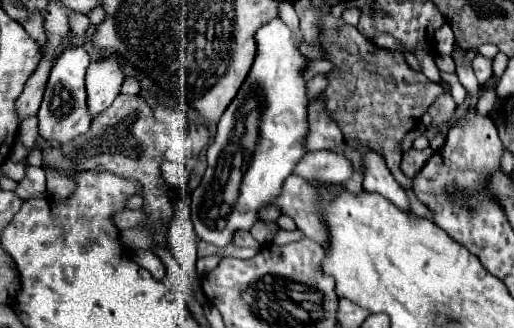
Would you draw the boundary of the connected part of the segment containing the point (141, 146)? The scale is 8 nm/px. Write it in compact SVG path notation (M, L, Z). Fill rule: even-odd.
M119 95L109 109L99 113L99 117L93 117L89 131L57 149L51 149L43 153L43 163L49 167L65 169L65 171L83 171L83 169L109 169L115 175L123 177L135 177L143 185L143 199L149 219L145 225L155 227L155 221L169 223L173 215L173 203L169 193L165 191L165 181L161 177L159 165L163 161L163 151L167 149L169 131L163 123L157 123L153 117L151 107L145 103L139 95Z

